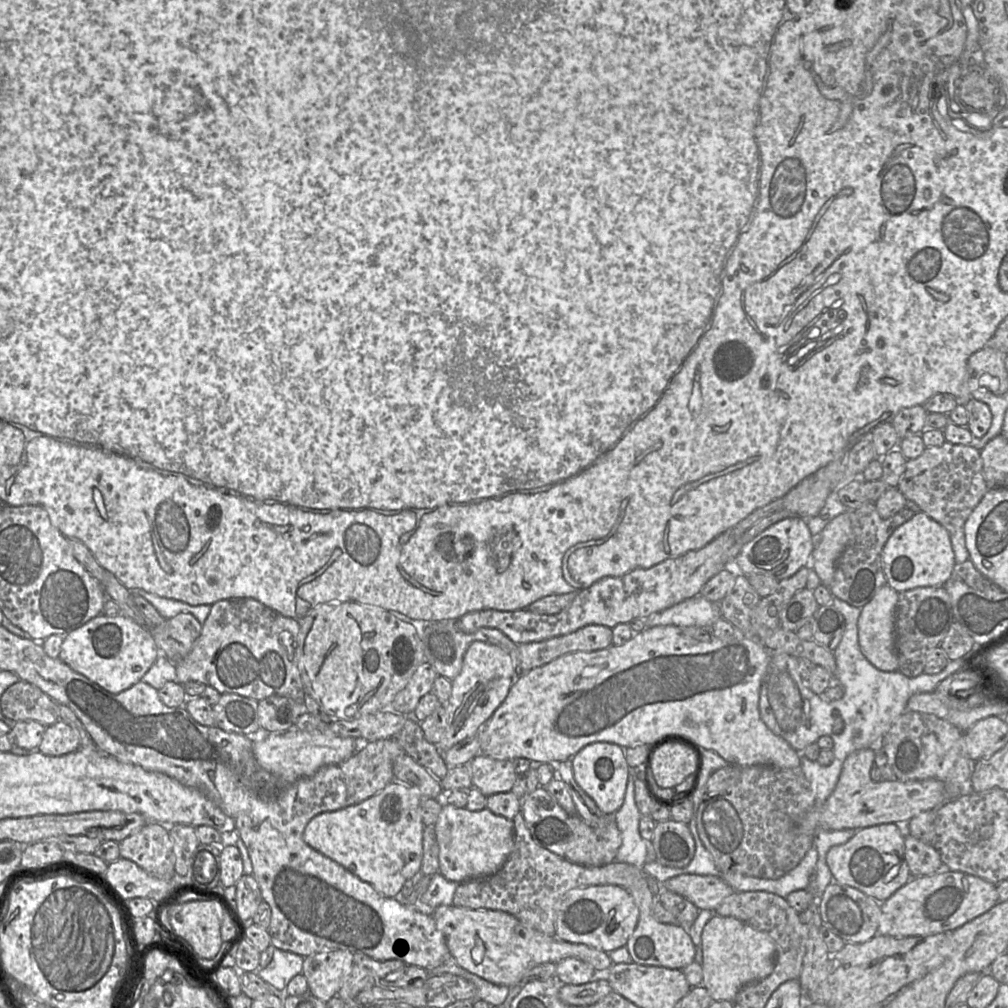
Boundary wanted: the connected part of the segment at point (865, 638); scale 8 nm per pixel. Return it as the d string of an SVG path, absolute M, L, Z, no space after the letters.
M889 585L881 587L873 598L861 608L858 619L858 643L865 658L878 670L898 670L898 657L894 643L895 608L899 593Z

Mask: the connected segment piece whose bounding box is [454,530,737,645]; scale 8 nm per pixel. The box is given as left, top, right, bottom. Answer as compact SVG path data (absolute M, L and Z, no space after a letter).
M728 530L699 550L667 559L651 568L636 569L622 576L602 578L576 593L572 603L556 614L538 614L529 609L515 611L484 609L469 612L454 622L457 628L465 633L472 633L481 628L497 629L516 645L566 635L587 625L603 625L612 629L618 624L629 623L636 618L647 618L651 614L699 595L709 579L729 567L729 550L736 542L734 531Z

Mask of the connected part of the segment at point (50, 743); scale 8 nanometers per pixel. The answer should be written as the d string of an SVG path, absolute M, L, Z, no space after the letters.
M58 720L46 727L38 750L47 756L62 756L79 748L78 733L64 721Z

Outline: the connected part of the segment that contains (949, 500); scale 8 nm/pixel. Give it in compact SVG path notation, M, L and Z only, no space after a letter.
M944 442L941 446L926 447L917 458L907 460L899 491L914 501L921 511L940 523L949 533L964 528L974 508L989 490L983 476L981 451L971 445Z

